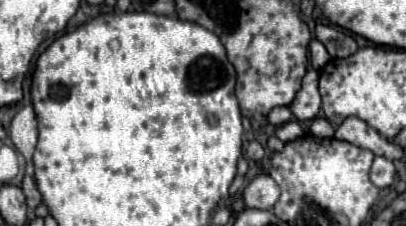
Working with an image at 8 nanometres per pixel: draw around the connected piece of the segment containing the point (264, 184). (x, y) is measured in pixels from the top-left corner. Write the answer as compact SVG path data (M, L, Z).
M258 175L256 179L252 179L244 191L244 203L246 207L250 209L272 209L274 203L278 201L278 195L280 195L280 189L278 185L274 183L274 179L270 175Z

